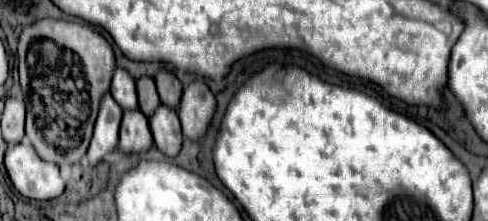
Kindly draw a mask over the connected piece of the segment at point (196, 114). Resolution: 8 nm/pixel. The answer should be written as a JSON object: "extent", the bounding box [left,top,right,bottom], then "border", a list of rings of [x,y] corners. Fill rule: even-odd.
{"extent":[177,79,215,139],"border":[[[195,79],[183,89],[177,113],[179,113],[185,137],[199,139],[205,133],[215,113],[215,95],[203,83],[203,79]]]}

